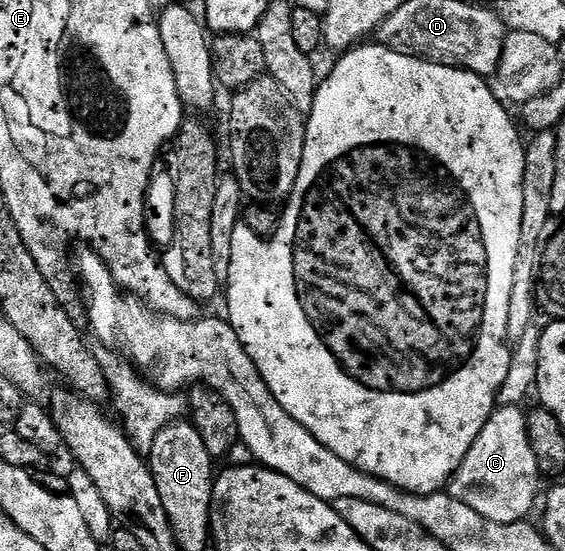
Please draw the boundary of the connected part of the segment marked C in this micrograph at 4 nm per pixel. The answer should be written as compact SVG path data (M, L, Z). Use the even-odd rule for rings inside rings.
M499 406L489 416L481 436L473 440L469 456L461 460L457 472L449 483L449 493L461 504L469 504L473 512L497 524L522 522L535 506L539 494L541 475L529 444L527 415L519 406Z

